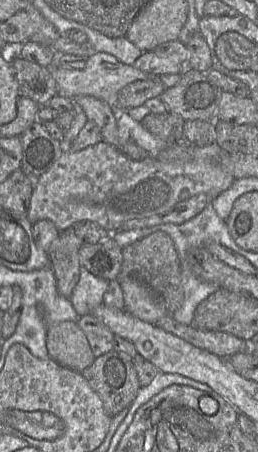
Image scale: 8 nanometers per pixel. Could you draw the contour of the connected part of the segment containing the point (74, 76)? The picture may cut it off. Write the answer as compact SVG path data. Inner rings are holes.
M98 52L89 56L83 69L60 67L50 69L50 72L57 83L58 94L71 98L72 100L82 95L93 96L106 101L114 109L117 93L126 85L136 80L146 80L151 78L151 76L159 76L159 80L163 83L165 89L167 89L175 86L181 78L181 74L149 75L133 65L122 63L115 56L105 52Z

